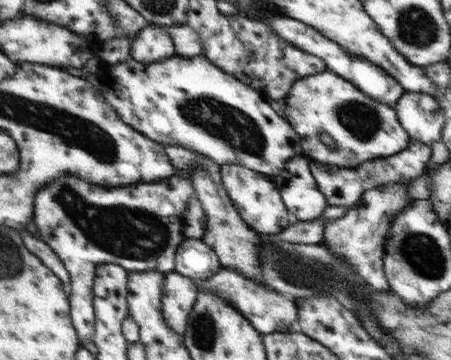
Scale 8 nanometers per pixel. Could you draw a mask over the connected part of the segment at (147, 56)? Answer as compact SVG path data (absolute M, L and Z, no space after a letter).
M149 23L132 41L131 59L139 62L159 62L175 55L175 43L169 31L161 25Z

